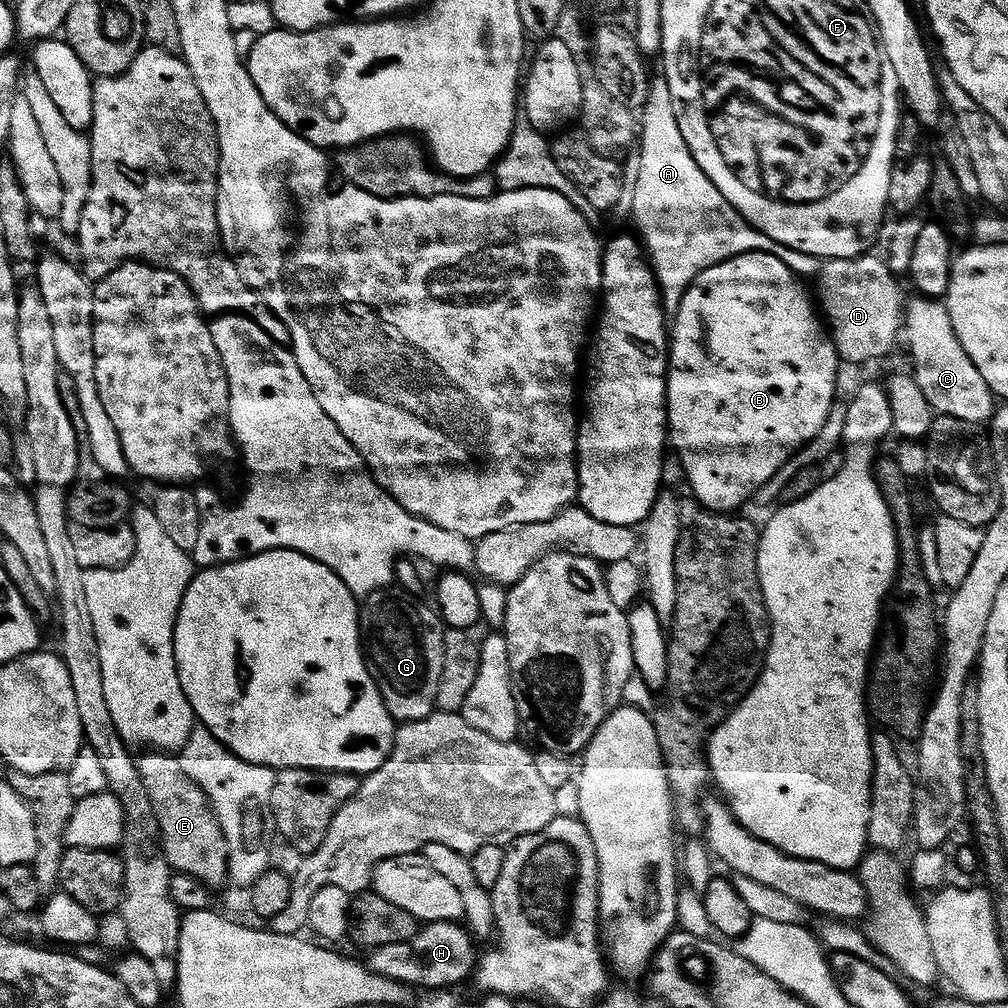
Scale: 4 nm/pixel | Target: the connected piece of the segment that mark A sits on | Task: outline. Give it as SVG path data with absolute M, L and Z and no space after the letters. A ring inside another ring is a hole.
M662 74L649 79L647 98L639 115L640 152L635 163L638 175L630 218L655 274L665 313L675 313L682 294L702 270L740 253L770 252L796 275L817 273L817 257L776 243L748 224L702 173L686 146L686 138L682 138L682 130L678 130L669 84Z

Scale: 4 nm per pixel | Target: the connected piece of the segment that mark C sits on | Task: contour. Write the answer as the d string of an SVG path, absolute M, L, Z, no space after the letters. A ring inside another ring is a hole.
M916 294L913 297L902 308L902 332L908 335L908 352L912 355L910 372L926 402L933 413L983 425L983 420L985 423L994 411L994 397L982 374L978 374L978 366L970 362L970 354L962 350L962 342L958 342L958 334L954 334L954 326L950 326L947 306L930 296Z

